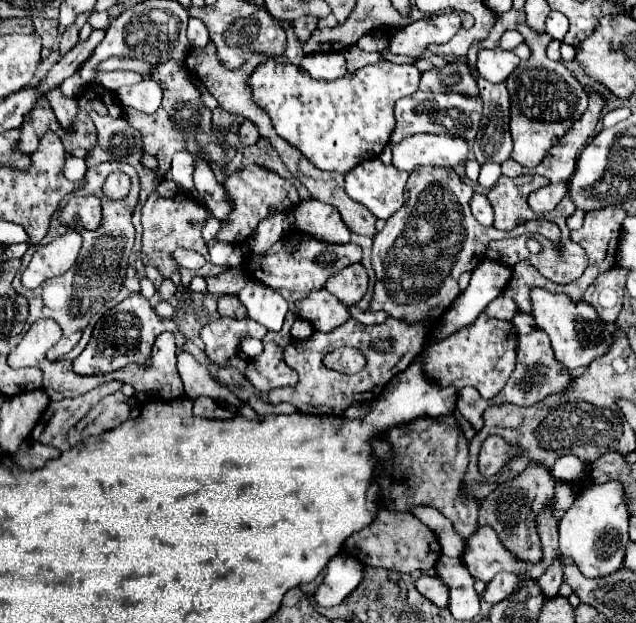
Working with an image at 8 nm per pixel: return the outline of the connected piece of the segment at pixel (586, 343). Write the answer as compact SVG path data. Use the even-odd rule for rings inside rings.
M541 287L531 289L531 317L537 323L539 329L543 329L549 339L551 347L559 359L559 363L567 369L577 369L577 367L587 367L591 361L595 361L601 353L607 353L609 347L613 345L613 325L605 325L601 321L599 313L589 305L585 299L569 299L569 295L561 293L549 293Z

